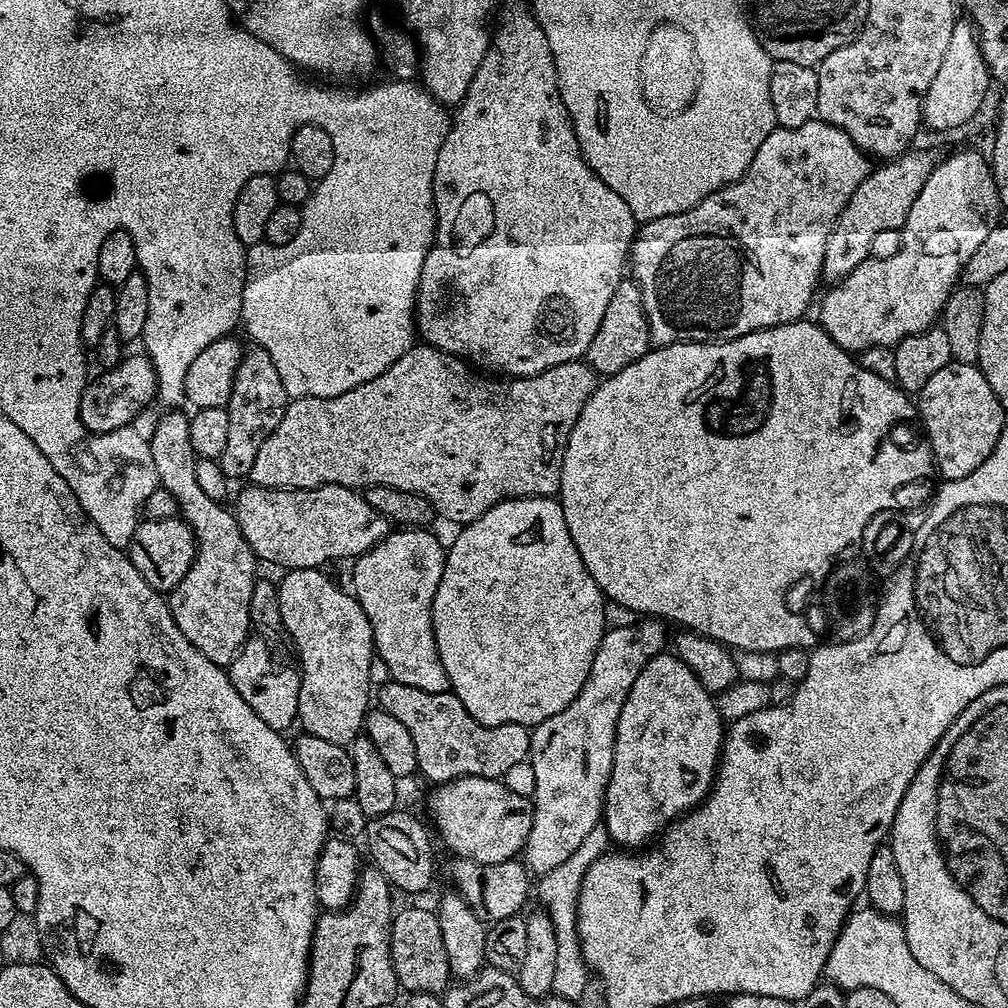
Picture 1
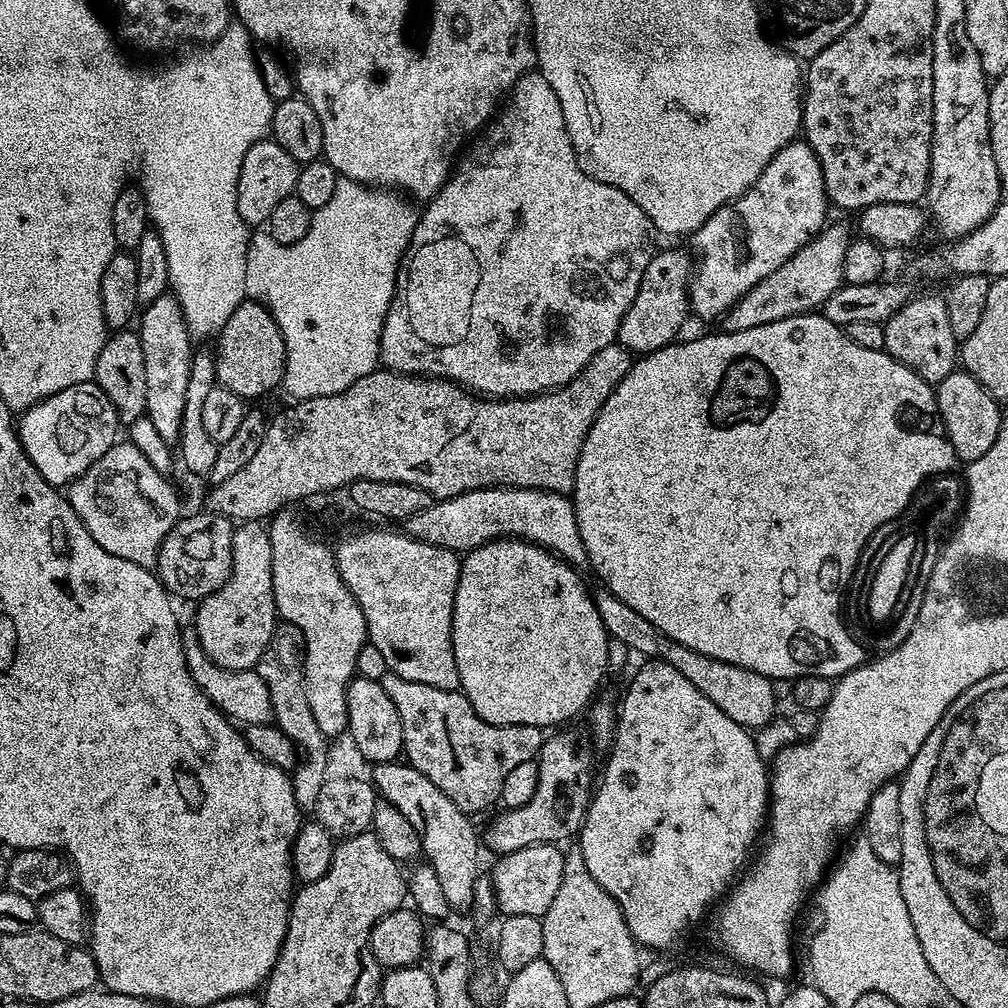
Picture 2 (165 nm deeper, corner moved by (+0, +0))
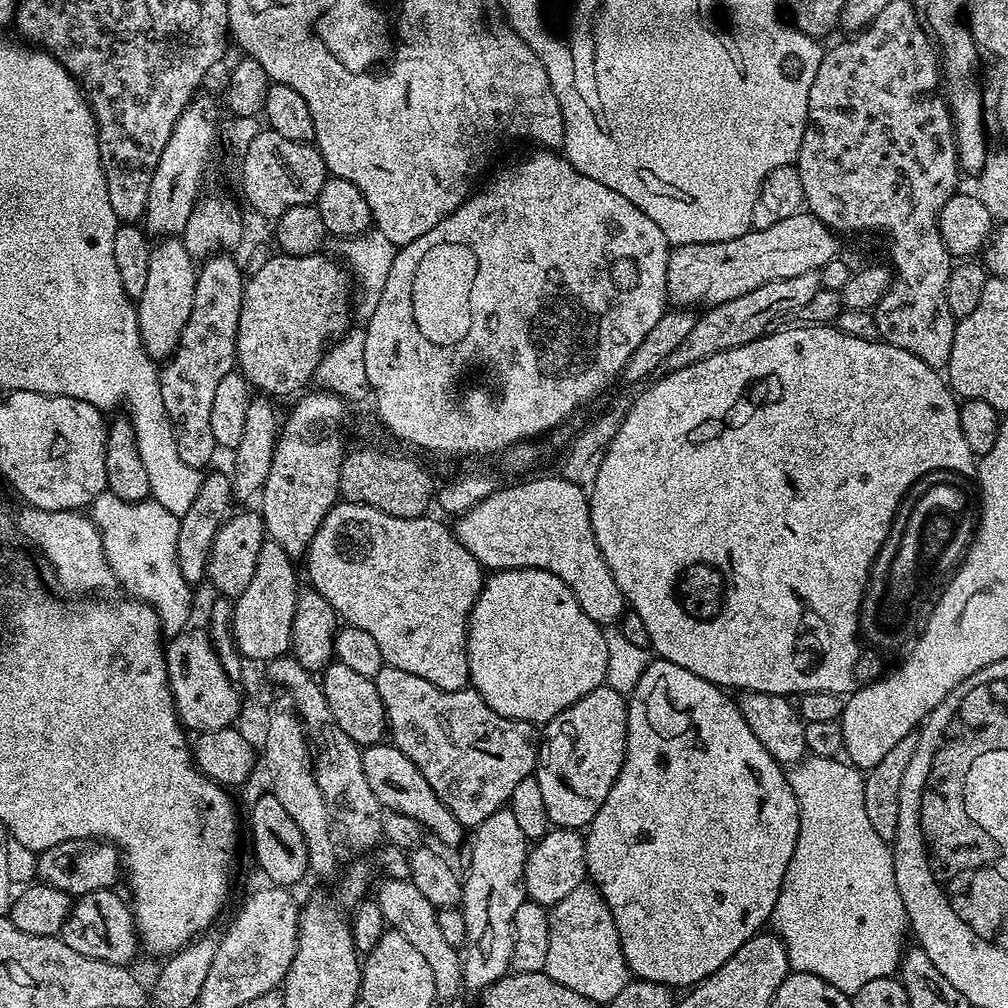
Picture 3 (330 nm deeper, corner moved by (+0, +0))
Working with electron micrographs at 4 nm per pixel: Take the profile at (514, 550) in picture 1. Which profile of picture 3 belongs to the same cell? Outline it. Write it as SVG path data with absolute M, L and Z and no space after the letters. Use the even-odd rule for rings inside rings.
M515 568L514 570L502 570L501 572L493 571L485 579L484 588L478 594L478 598L472 607L472 613L468 616L468 679L471 687L475 688L476 693L498 714L502 714L511 720L524 720L533 726L543 726L552 720L562 710L574 706L590 690L601 687L606 678L606 632L601 625L595 624L586 614L582 614L582 606L578 598L562 582L562 578L554 578L546 570L537 568Z

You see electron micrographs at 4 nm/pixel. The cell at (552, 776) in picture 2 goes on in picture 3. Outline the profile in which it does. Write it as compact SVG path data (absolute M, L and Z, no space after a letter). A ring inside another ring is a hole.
M601 686L543 725L542 766L534 775L546 802L549 825L584 830L602 810L606 794L622 770L627 721L625 693Z

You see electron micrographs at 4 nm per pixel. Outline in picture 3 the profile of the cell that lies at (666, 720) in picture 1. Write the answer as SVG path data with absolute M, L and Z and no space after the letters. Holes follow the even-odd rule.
M653 659L646 666L642 678L638 678L638 686L634 686L627 697L626 754L622 770L614 786L610 786L610 794L606 794L602 810L594 814L584 836L588 874L591 883L595 884L610 906L610 914L620 935L620 945L624 948L629 973L637 980L664 984L673 990L688 990L702 983L707 976L714 974L714 970L718 970L718 966L726 963L751 936L756 935L771 921L786 866L798 842L800 811L785 769L769 754L766 746L762 746L762 742L754 738L754 730L746 726L746 718L742 718L739 703L728 696L731 695L720 685L706 682L706 678L698 678L698 674L690 674L690 670L674 666L674 662Z

